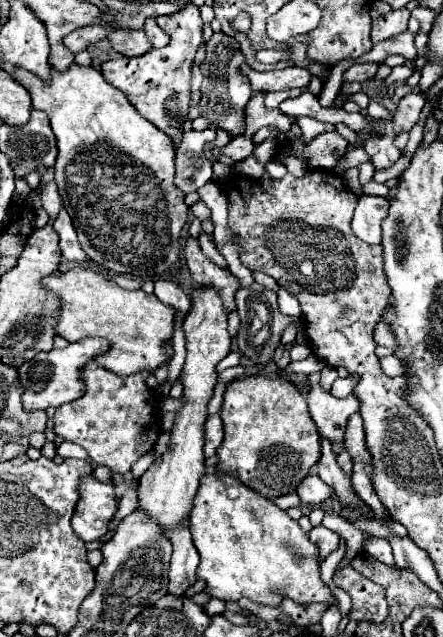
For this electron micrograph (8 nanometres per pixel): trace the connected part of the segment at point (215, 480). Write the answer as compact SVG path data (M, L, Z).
M203 475L197 491L195 511L191 511L189 519L193 543L201 555L197 577L207 583L205 593L209 593L211 597L221 601L239 601L247 597L249 601L259 605L279 605L283 597L289 597L297 603L337 603L333 591L321 581L317 545L309 541L299 523L293 521L283 509L279 509L273 501L261 497L259 493L251 491L249 487L241 485L235 477L225 475L225 479L221 479L215 475Z

